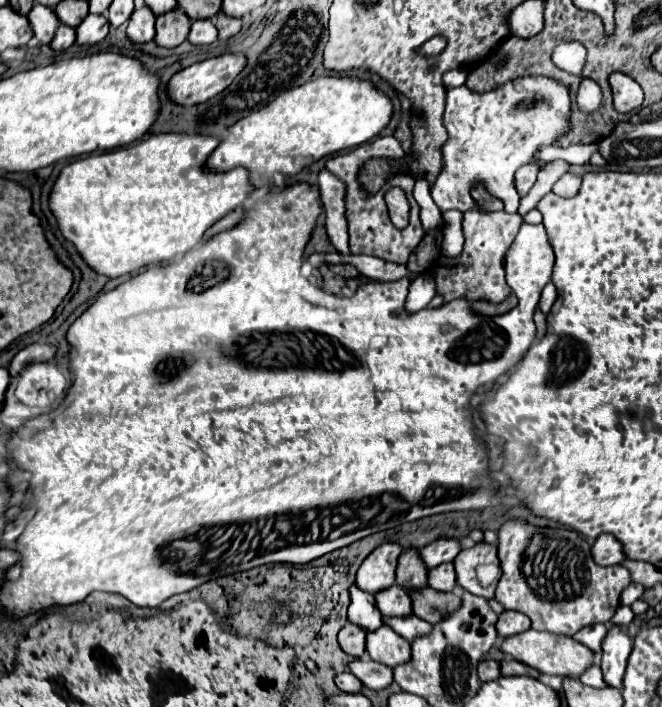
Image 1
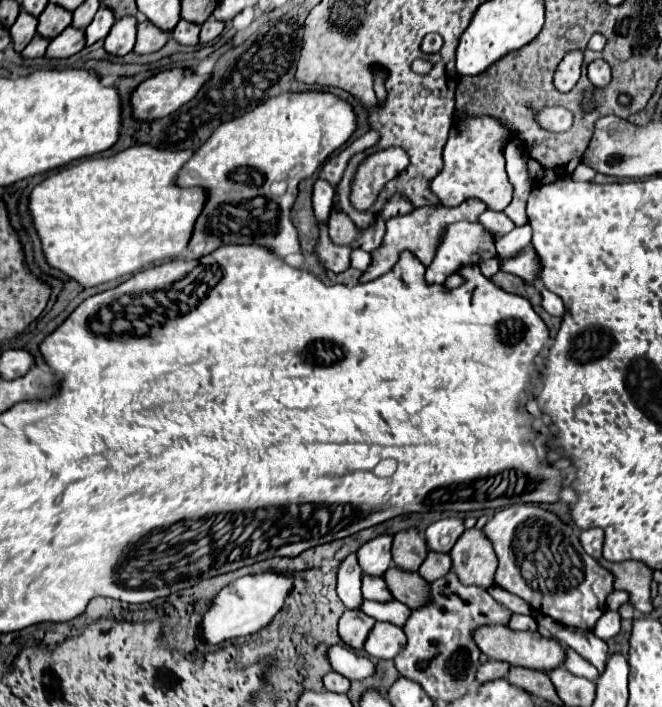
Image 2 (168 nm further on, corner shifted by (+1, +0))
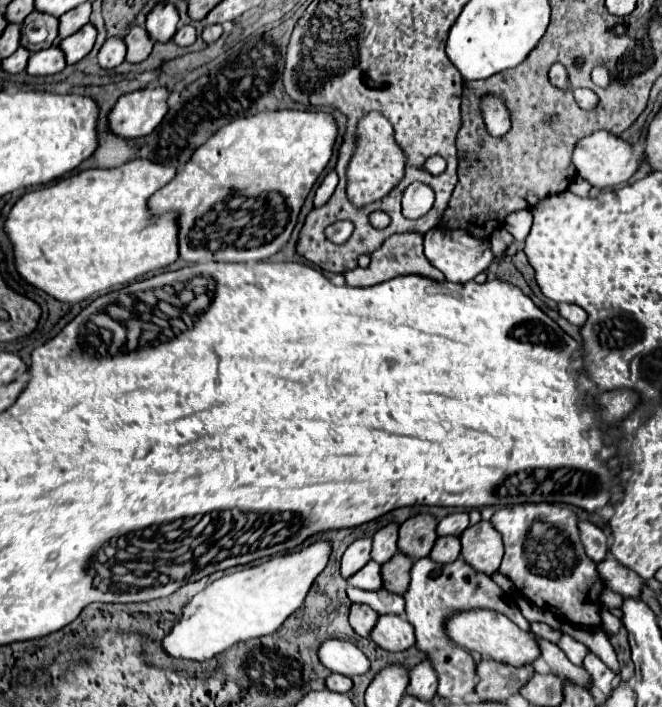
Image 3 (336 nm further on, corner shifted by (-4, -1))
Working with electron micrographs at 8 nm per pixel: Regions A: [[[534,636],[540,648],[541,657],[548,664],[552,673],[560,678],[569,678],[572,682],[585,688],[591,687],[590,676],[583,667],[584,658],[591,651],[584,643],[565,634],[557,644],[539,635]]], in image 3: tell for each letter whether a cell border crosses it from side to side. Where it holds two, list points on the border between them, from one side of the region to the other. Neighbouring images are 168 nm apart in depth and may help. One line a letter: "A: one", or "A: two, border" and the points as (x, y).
A: two, border (557, 644), (571, 662), (577, 666), (582, 666)

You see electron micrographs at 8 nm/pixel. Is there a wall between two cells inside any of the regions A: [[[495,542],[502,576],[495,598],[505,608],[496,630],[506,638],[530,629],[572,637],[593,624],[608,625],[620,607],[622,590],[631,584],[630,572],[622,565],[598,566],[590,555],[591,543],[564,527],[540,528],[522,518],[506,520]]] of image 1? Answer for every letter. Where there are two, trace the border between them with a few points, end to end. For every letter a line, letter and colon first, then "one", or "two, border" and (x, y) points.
A: two, border (505, 610), (517, 609), (521, 611), (530, 620), (531, 626)

